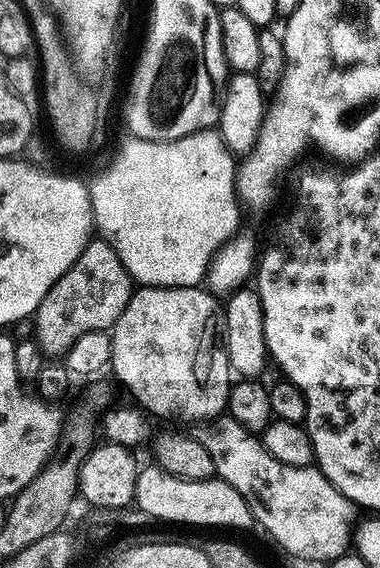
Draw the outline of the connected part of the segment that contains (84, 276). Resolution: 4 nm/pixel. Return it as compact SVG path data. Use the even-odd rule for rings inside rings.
M102 237L93 238L70 269L46 293L34 316L40 347L48 357L67 353L83 334L107 332L126 309L134 290L134 280L122 265L116 250Z

